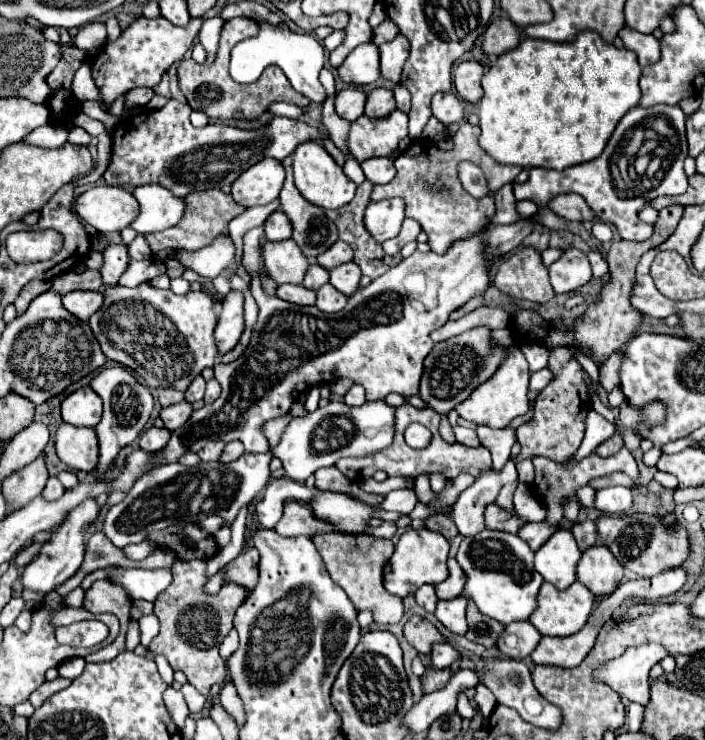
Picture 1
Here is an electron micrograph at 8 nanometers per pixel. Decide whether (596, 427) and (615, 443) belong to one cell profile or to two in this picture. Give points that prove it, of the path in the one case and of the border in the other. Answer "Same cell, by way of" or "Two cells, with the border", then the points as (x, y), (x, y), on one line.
Two cells, with the border (596, 452), (596, 449), (602, 443), (605, 443), (608, 439), (610, 439), (610, 437), (613, 437), (617, 433)

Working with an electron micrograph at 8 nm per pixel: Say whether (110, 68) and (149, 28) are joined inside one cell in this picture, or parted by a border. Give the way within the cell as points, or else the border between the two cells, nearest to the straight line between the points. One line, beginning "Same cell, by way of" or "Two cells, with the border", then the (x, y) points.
Same cell, by way of (130, 57), (154, 43)

